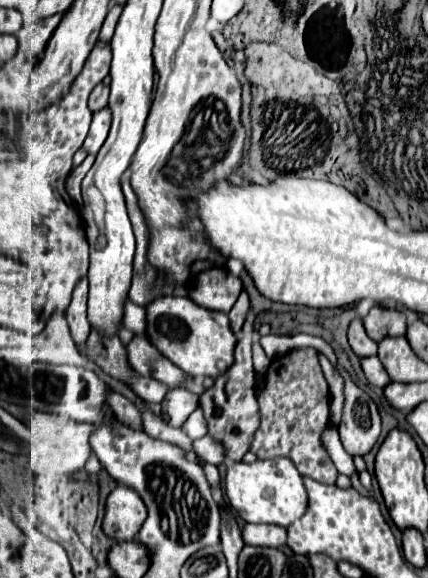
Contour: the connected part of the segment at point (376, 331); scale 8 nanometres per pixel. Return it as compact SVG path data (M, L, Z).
M373 306L371 312L363 318L365 330L369 338L381 342L385 336L405 336L407 318L401 310L387 310L381 306Z

